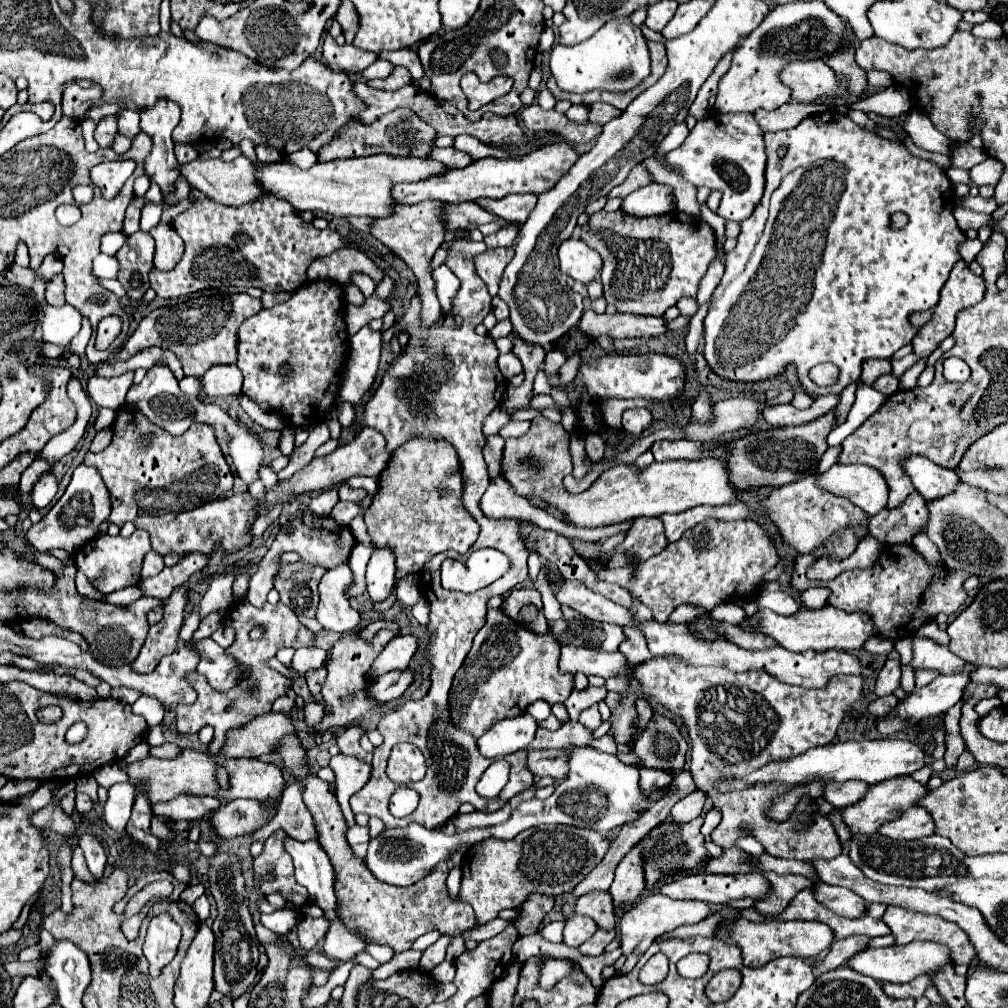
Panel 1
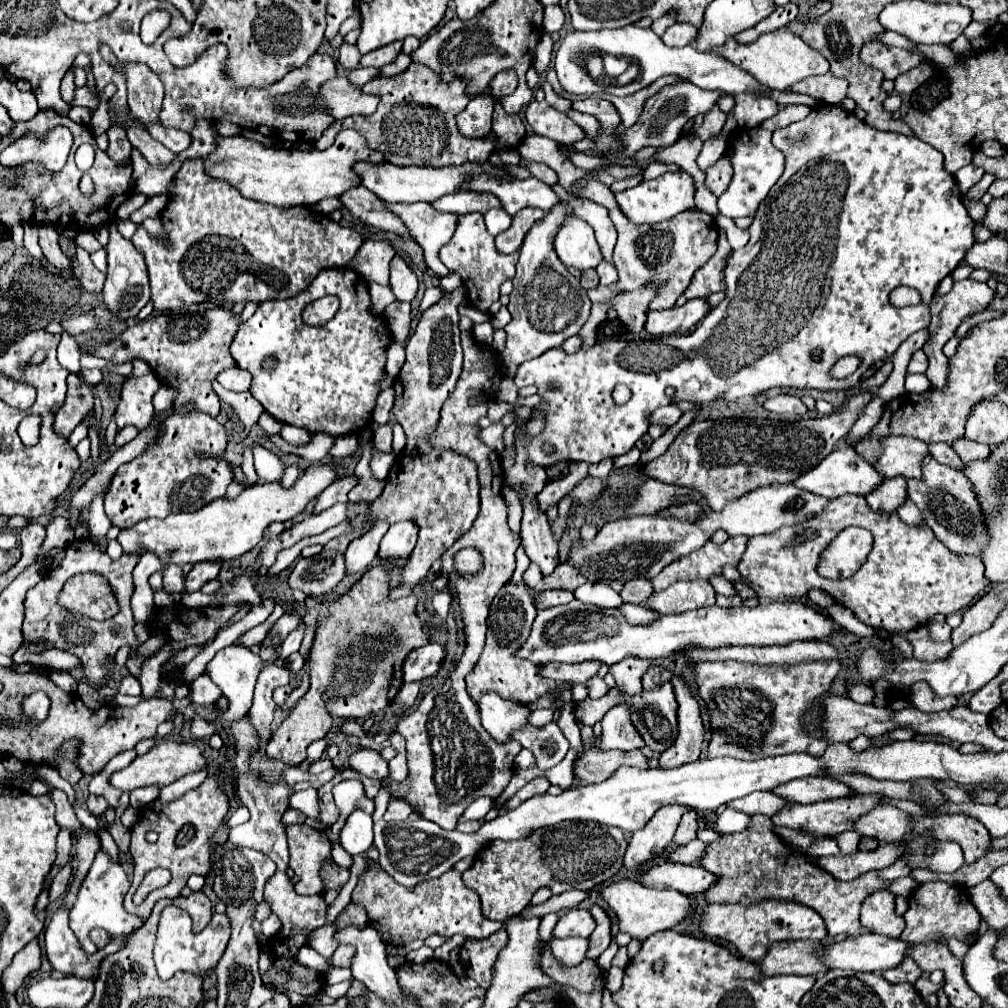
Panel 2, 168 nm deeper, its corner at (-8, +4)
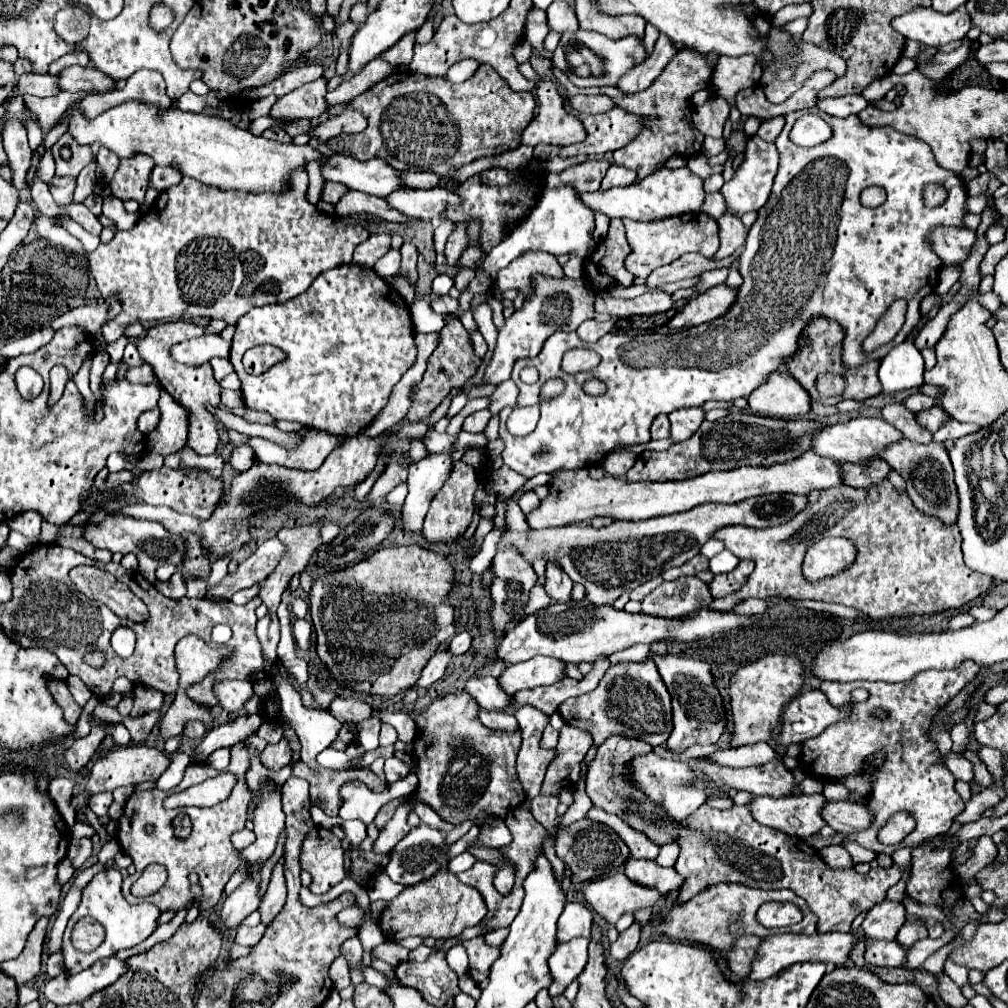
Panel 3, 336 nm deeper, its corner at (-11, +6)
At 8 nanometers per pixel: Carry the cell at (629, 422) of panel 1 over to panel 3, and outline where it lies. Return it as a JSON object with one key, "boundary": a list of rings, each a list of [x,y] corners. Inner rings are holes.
{"boundary":[[[680,408],[676,412],[670,412],[668,418],[672,424],[670,438],[674,442],[682,442],[682,440],[690,438],[696,432],[696,428],[702,424],[704,410],[702,408]]]}

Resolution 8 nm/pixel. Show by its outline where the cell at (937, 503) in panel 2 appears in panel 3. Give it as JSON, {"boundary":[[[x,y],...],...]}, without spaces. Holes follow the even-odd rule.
{"boundary":[[[902,440],[886,448],[882,452],[882,458],[906,480],[908,496],[912,498],[918,510],[922,510],[928,516],[940,518],[944,524],[956,524],[960,500],[958,500],[958,490],[954,484],[952,462],[948,458],[948,450],[942,444],[938,442],[916,444],[912,440]]]}

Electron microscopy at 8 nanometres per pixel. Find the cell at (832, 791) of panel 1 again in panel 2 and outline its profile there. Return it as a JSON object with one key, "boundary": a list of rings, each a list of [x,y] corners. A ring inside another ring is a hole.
{"boundary":[[[809,776],[809,778],[779,784],[771,792],[775,792],[777,796],[781,796],[783,800],[793,802],[793,804],[811,804],[811,802],[819,802],[819,800],[845,798],[851,790],[837,780],[823,778],[823,776]]]}

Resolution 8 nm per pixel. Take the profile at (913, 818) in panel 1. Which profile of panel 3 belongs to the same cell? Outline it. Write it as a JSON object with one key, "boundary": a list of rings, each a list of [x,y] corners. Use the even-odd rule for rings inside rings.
{"boundary":[[[826,802],[822,818],[828,826],[832,826],[836,832],[844,836],[868,830],[868,826],[872,824],[872,812],[868,812],[866,804],[854,802]]]}

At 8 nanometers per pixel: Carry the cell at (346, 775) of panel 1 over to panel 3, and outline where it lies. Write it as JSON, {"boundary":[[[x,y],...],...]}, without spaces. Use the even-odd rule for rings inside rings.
{"boundary":[[[392,756],[392,758],[386,758],[384,772],[386,772],[386,778],[388,778],[388,782],[396,782],[396,780],[404,778],[404,776],[410,772],[410,768],[408,768],[408,766],[406,766],[406,764],[404,764],[400,758]]]}

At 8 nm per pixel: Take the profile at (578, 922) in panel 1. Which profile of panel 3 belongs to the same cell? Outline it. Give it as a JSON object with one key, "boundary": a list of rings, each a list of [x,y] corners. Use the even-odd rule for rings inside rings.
{"boundary":[[[568,902],[558,918],[558,942],[568,942],[572,938],[590,938],[592,912],[578,902]]]}

